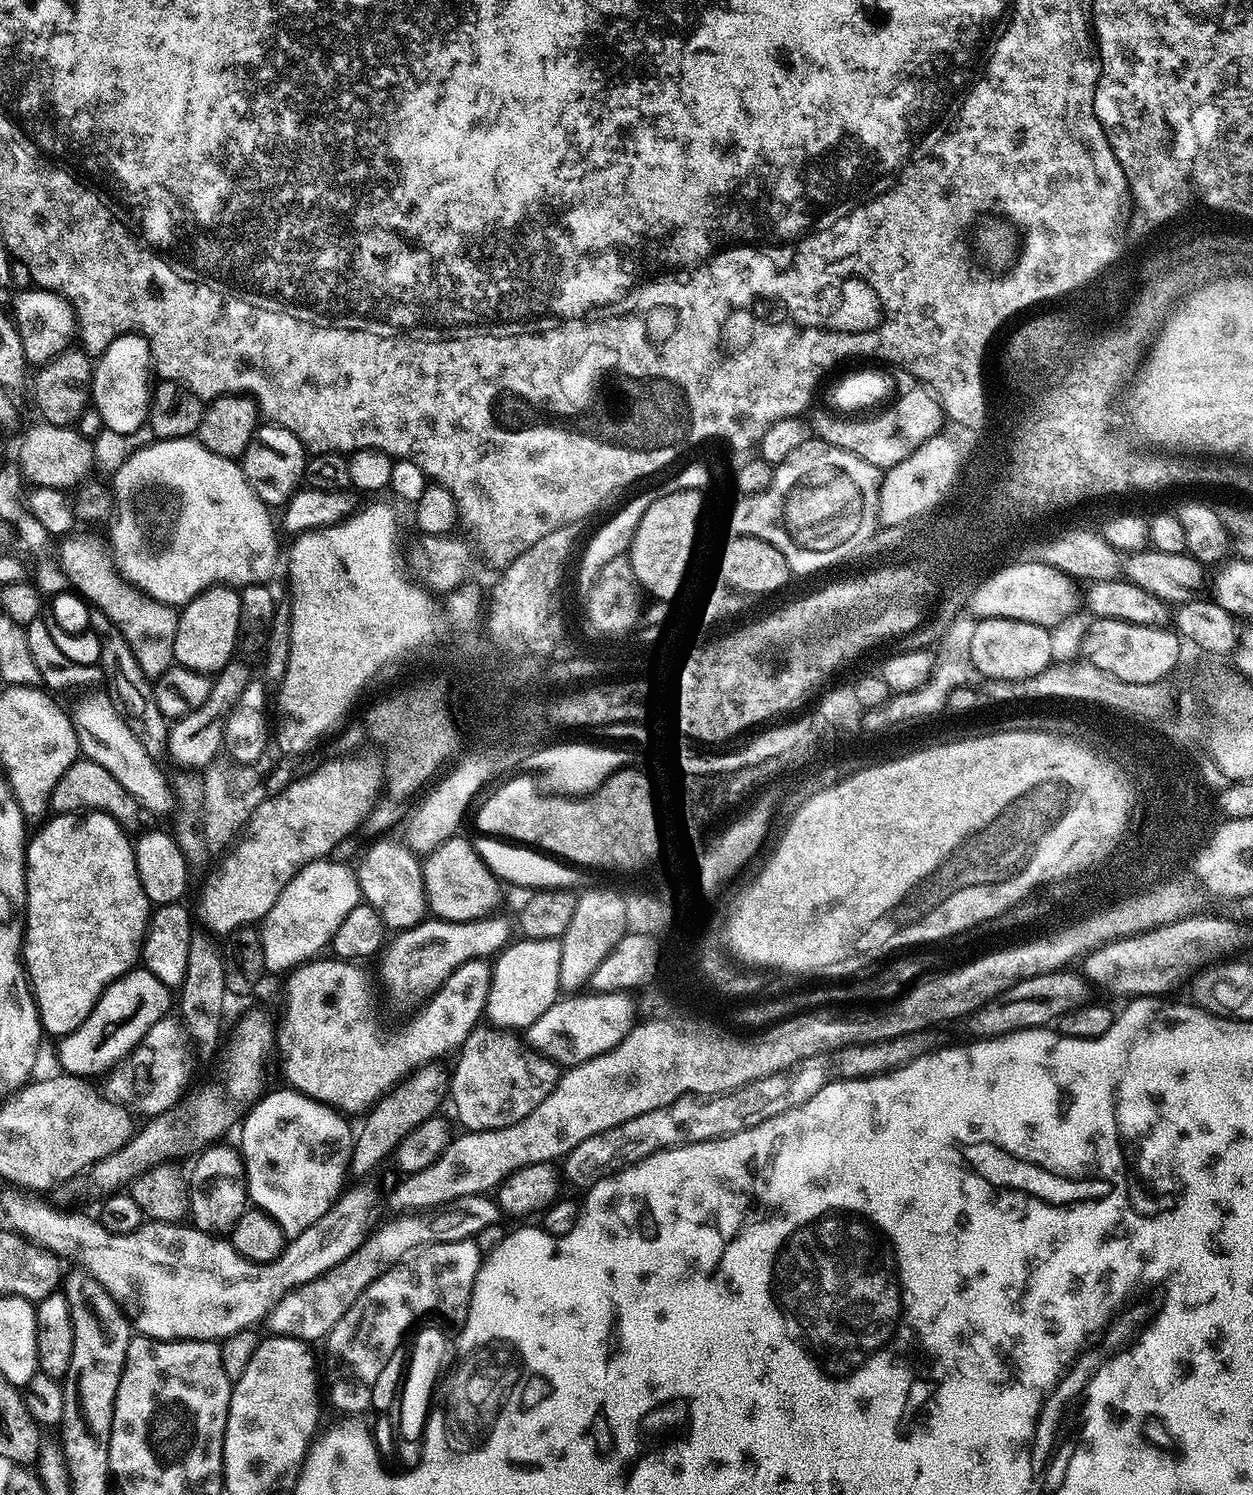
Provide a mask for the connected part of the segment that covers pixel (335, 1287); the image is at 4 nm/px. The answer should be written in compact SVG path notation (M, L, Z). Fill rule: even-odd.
M485 1194L458 1199L433 1214L402 1214L392 1219L377 1232L375 1229L354 1255L343 1260L336 1268L331 1268L327 1276L319 1276L296 1291L285 1294L268 1314L267 1331L305 1342L324 1340L338 1326L339 1320L350 1310L355 1300L364 1293L366 1286L386 1274L395 1264L434 1243L471 1240L490 1226L501 1223L502 1213L495 1199Z

